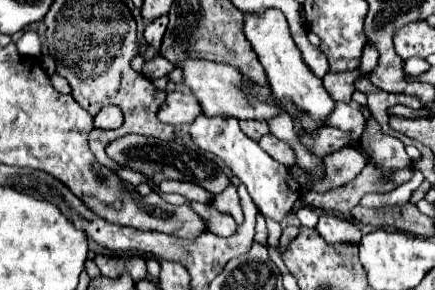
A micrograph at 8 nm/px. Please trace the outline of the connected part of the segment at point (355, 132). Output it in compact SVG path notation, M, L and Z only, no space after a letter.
M337 101L331 117L327 117L327 121L323 121L323 127L337 127L337 129L347 131L347 133L351 135L349 145L351 145L353 149L357 149L359 153L363 153L367 165L375 165L375 167L381 171L383 181L389 181L395 171L399 171L399 169L409 169L409 167L411 167L411 157L407 155L405 145L403 145L397 137L385 135L385 133L379 129L379 123L375 121L375 117L371 117L371 111L367 111L367 105L363 107L363 105L355 103L355 101L351 101L351 103Z

